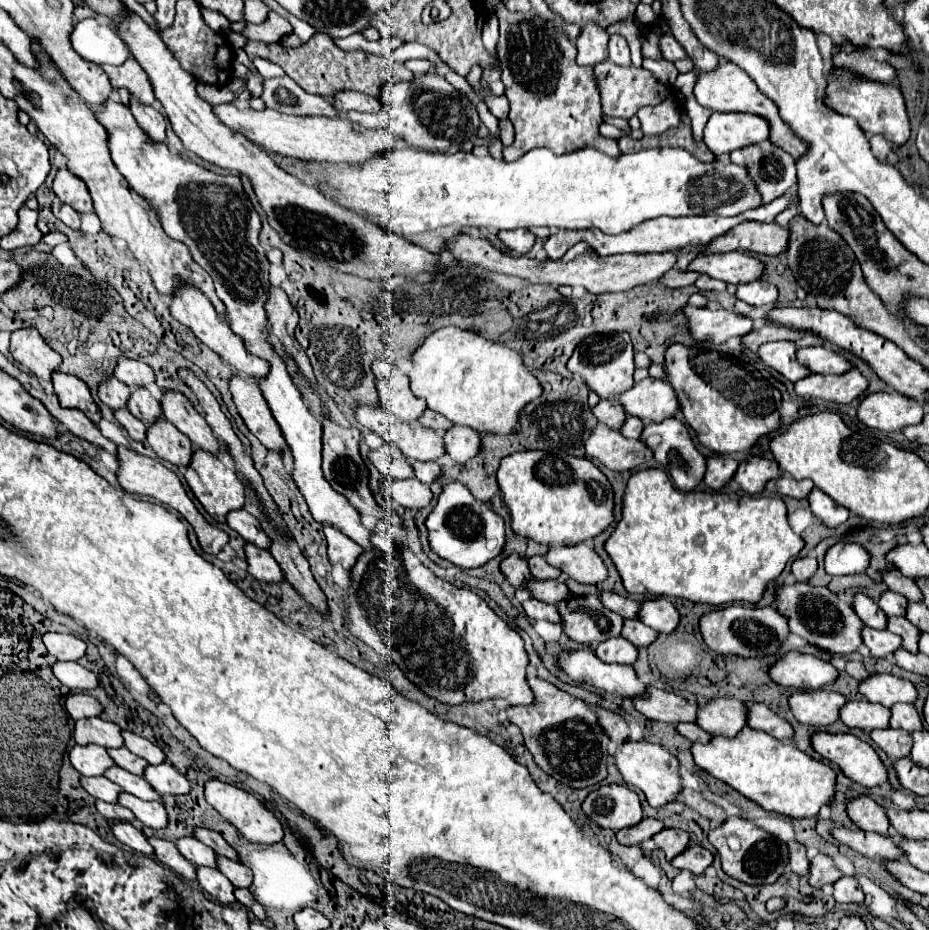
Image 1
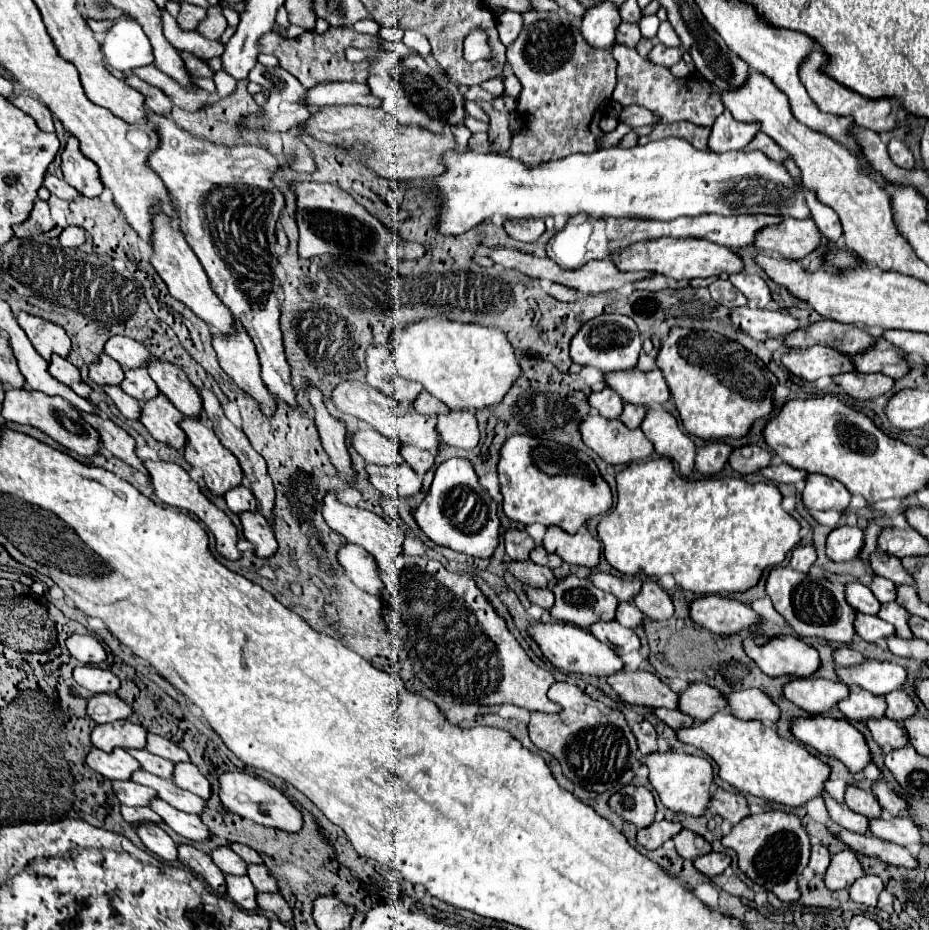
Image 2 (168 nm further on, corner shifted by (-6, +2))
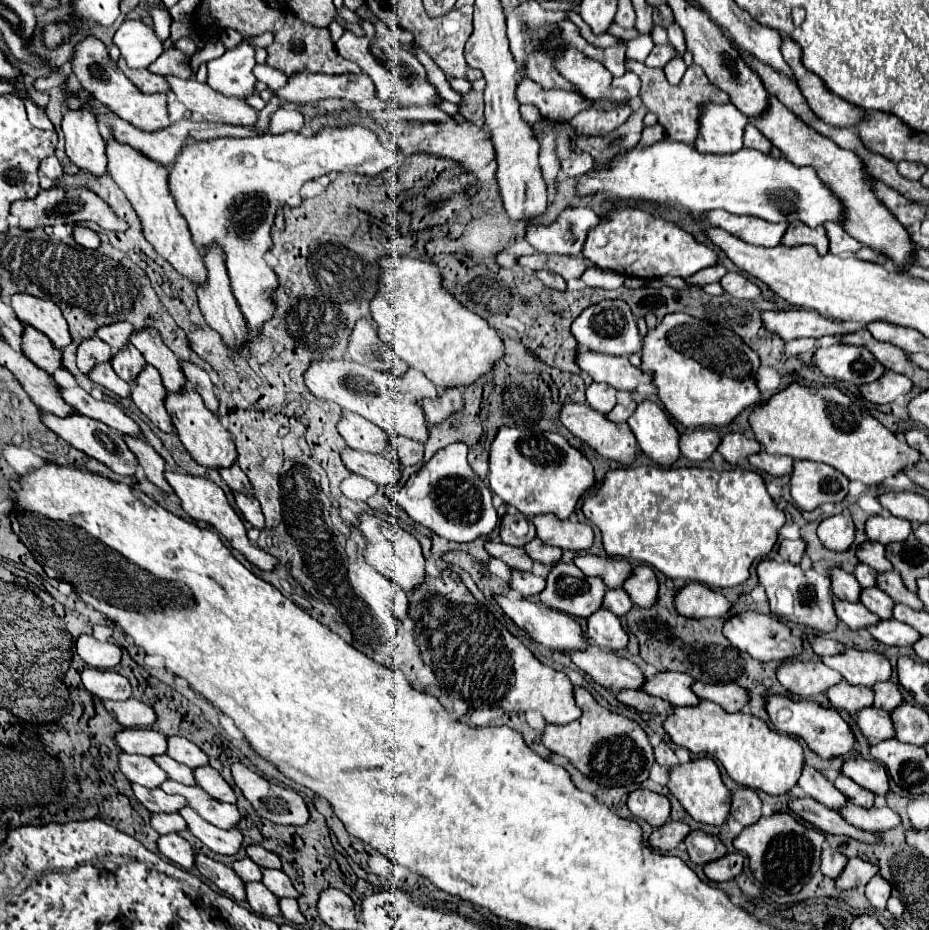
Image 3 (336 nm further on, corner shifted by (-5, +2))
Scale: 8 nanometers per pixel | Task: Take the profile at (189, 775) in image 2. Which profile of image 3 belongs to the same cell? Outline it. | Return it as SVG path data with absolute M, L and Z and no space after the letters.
M198 766L198 768L194 768L194 778L196 778L196 784L202 790L206 790L206 794L210 794L214 800L230 802L230 804L236 802L234 790L224 782L220 772L214 770L212 766Z

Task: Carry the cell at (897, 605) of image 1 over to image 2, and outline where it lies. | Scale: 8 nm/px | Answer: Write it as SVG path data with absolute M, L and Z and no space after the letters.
M873 576L871 582L869 582L869 588L871 592L875 594L875 598L879 602L891 602L895 600L895 584L887 578L881 578L881 576Z

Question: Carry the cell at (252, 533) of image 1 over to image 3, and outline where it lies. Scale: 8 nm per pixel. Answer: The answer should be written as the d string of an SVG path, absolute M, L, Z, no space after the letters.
M232 464L230 468L222 468L220 476L224 478L224 482L230 486L232 492L242 492L246 496L252 496L252 486L250 480L246 478L246 474L240 470L238 464Z

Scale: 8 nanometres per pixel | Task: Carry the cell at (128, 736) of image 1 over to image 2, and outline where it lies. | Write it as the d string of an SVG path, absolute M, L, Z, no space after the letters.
M149 734L149 740L147 740L147 750L151 754L157 754L157 756L163 756L171 762L189 762L189 754L177 746L175 742L167 740L167 738L161 738L157 734Z

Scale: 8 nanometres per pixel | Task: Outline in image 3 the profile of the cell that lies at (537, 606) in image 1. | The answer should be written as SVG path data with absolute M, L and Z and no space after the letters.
M514 570L514 572L512 572L510 586L512 586L520 596L532 598L532 596L538 596L538 594L546 588L546 582L544 582L544 578L534 576L534 574L530 574L530 572L518 572L518 570Z

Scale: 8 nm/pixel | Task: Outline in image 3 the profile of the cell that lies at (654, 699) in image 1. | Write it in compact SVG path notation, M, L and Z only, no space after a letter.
M590 646L588 650L574 652L570 656L572 656L572 662L582 672L586 672L588 676L592 676L594 682L602 684L612 692L624 690L624 688L642 690L646 682L646 676L634 662L620 658L616 654L602 652L598 646Z

